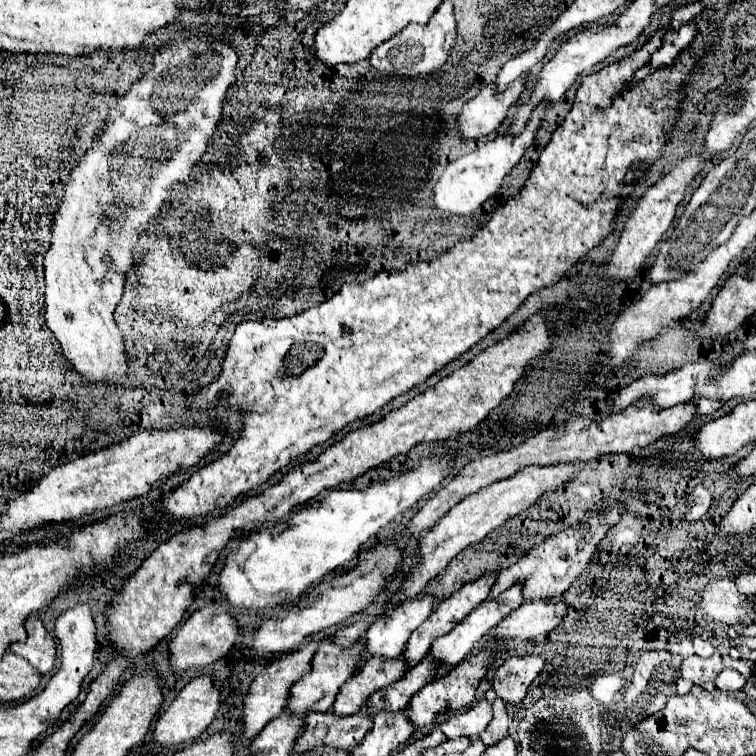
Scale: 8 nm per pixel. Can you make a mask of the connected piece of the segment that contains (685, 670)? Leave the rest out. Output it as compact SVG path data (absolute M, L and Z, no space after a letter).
M693 655L681 665L681 677L693 681L695 685L703 687L705 691L715 691L715 677L723 671L723 659L721 655L713 655L709 659L703 659L699 655Z

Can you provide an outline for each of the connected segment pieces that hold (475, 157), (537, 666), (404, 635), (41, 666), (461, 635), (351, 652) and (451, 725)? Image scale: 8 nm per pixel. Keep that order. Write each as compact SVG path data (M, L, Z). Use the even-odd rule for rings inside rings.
M542 103L533 110L531 119L526 123L522 133L487 139L478 144L477 151L451 161L449 167L443 171L443 177L433 187L431 207L439 215L471 215L479 211L481 205L499 191L503 177L519 163L525 149L533 143L533 131L537 129L541 117L544 117L546 105L547 103Z
M541 655L507 657L493 677L493 689L505 703L519 703L533 679L543 671L547 659Z
M433 597L409 599L403 601L393 611L385 613L379 621L375 621L365 635L365 651L367 655L361 659L365 663L373 655L381 655L383 659L395 659L401 655L411 633L429 617L433 609Z
M31 615L25 621L25 631L27 631L27 641L23 643L11 643L9 651L27 659L41 675L49 673L55 665L57 649L51 633L43 627L41 619L37 615Z
M515 585L511 589L507 589L505 593L501 593L497 599L493 601L485 601L481 603L477 609L473 609L451 633L439 637L433 647L431 647L431 657L435 661L439 661L439 667L437 667L437 677L443 677L447 675L451 669L455 669L459 665L459 661L463 661L471 651L473 647L481 641L483 635L487 635L487 631L491 631L491 627L495 627L495 623L499 623L499 619L503 619L503 615L509 615L515 607L519 607L523 603L523 595L521 595L521 585Z
M323 639L319 643L317 653L313 655L309 673L303 675L297 683L293 683L291 693L289 693L289 699L287 699L285 713L287 715L305 717L309 711L317 711L317 713L329 711L333 707L333 701L335 701L335 695L337 695L339 687L351 677L353 669L359 665L359 647L361 645L363 645L363 641L355 643L355 647L351 647L351 649L339 649L329 639Z
M479 699L477 703L473 703L471 707L461 711L459 715L447 719L441 725L441 731L451 739L453 737L463 737L463 735L465 737L475 737L489 725L491 719L493 719L493 713L491 713L489 701Z

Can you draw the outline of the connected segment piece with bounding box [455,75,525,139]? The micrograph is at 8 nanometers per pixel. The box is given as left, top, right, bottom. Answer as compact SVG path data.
M525 75L515 79L503 93L493 93L493 85L479 91L477 97L465 101L455 127L461 139L475 139L493 133L507 117L509 107L519 99L525 87Z

